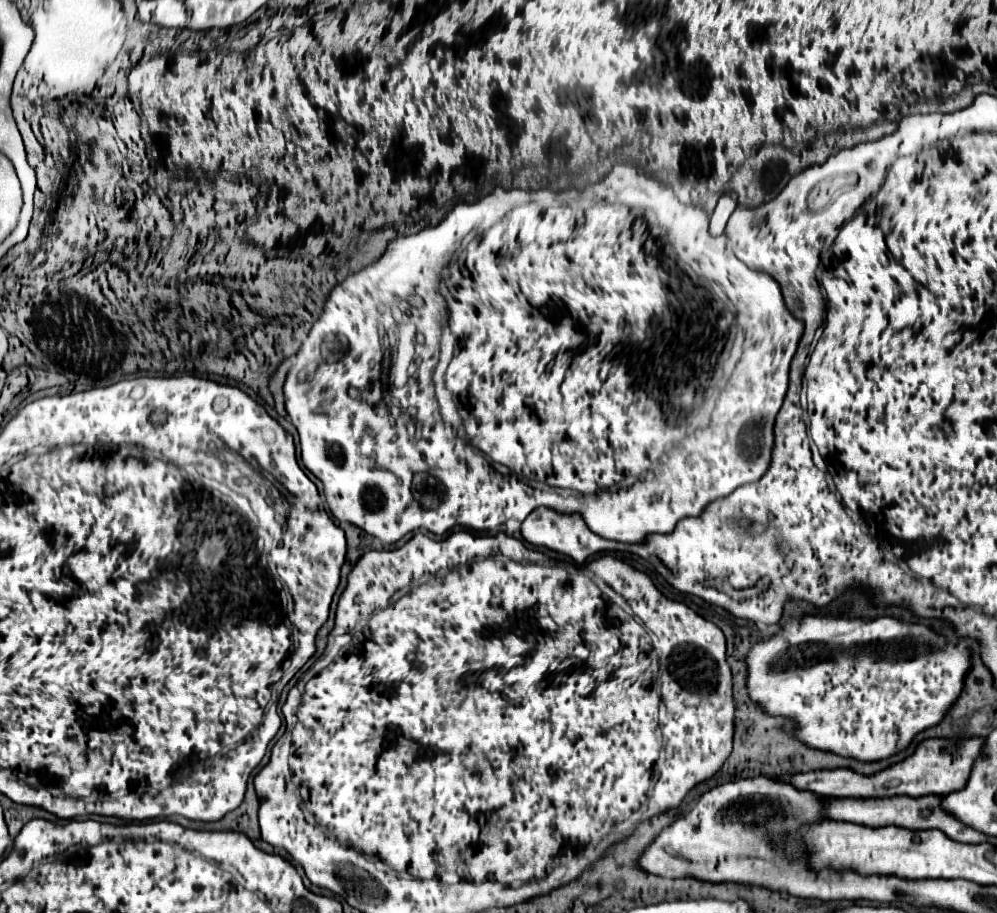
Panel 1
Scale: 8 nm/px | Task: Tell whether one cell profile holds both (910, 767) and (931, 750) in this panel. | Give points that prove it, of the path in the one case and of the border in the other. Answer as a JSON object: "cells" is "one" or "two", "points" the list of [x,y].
{"cells":"one","points":[[922,765]]}

